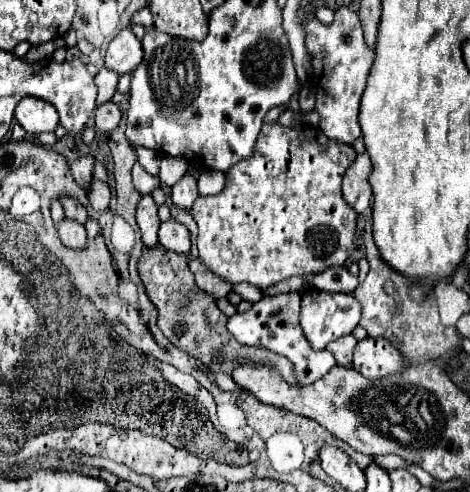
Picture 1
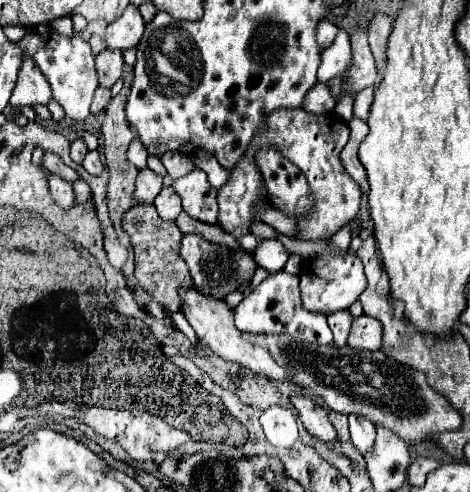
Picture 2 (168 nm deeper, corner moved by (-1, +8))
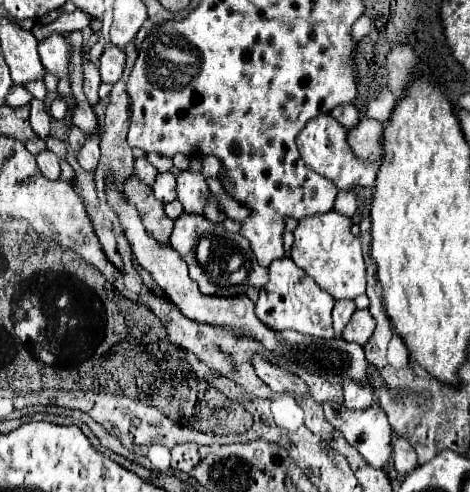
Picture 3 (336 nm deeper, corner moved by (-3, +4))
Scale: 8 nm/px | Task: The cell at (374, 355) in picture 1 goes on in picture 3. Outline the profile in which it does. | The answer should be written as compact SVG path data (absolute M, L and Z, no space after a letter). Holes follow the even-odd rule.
M356 310L352 320L348 322L348 328L344 328L344 340L356 342L360 346L368 344L368 340L374 334L374 320L368 310Z

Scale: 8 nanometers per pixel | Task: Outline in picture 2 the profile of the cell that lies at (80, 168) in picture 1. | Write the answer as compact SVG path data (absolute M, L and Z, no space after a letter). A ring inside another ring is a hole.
M76 138L76 140L72 142L72 146L70 146L70 158L72 158L74 162L82 164L86 150L88 150L88 148L86 148L86 142L84 142L82 138Z

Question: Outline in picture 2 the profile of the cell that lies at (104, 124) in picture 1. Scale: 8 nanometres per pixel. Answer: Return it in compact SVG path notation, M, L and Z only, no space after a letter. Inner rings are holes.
M98 86L98 88L96 88L96 92L94 92L94 100L92 100L90 112L92 112L92 114L98 114L98 112L102 112L102 110L106 108L106 104L110 102L110 98L112 98L110 90L108 90L108 88L102 88L102 86Z

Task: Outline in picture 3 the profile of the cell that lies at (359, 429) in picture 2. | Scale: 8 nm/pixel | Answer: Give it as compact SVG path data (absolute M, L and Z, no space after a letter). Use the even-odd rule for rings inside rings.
M344 382L344 404L348 410L366 410L370 404L378 402L378 396L356 382Z

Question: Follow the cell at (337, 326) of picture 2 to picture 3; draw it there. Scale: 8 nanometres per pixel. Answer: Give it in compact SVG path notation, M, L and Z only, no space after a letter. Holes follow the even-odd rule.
M338 300L334 304L334 312L332 312L332 318L334 318L334 336L336 338L342 338L342 332L346 328L346 324L350 322L352 314L356 312L356 306L352 300Z

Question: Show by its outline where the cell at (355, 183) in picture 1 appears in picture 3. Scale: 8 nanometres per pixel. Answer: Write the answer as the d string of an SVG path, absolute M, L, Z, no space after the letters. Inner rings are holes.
M362 118L352 132L348 132L346 142L352 148L354 156L364 162L364 164L372 164L374 160L378 160L380 156L380 132L382 132L384 124L376 122L376 120L368 120Z

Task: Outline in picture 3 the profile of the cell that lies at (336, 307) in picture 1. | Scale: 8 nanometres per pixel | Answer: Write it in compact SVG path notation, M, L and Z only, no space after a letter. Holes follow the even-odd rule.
M330 210L322 216L302 218L294 230L292 260L334 300L354 300L366 292L366 266L362 260L360 240L350 232L352 222Z

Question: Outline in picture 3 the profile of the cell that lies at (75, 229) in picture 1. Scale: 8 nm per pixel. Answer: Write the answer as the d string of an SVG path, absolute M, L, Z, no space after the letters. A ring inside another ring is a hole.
M42 152L38 160L38 168L44 176L48 176L48 180L60 180L60 158L54 152Z

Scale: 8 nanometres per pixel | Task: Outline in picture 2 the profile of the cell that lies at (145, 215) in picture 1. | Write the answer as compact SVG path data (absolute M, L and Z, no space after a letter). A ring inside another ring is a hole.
M142 168L136 178L136 190L134 190L134 200L138 202L150 202L158 196L162 190L162 178L154 174L150 168Z

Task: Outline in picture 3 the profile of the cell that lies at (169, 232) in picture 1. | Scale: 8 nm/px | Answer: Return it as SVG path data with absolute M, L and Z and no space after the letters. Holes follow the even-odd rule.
M172 172L166 174L158 174L156 182L152 186L156 200L160 200L162 204L170 204L176 200L176 178Z

